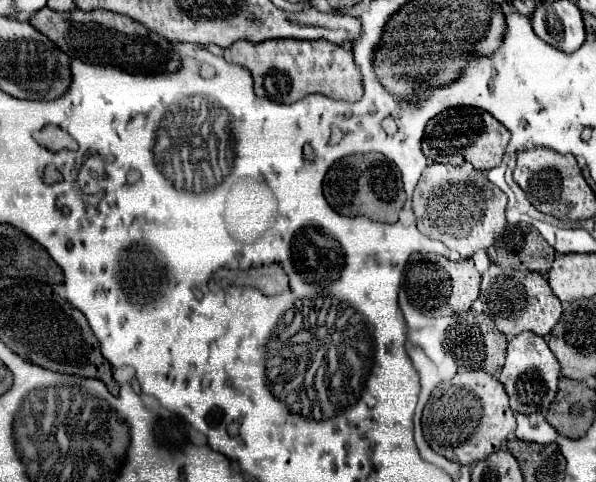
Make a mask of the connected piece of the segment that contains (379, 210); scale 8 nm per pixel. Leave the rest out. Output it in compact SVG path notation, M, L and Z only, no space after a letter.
M360 154L346 156L338 160L324 178L324 196L328 204L346 216L368 216L378 222L396 222L398 212L406 202L406 192L402 188L402 176L394 162L382 154Z

